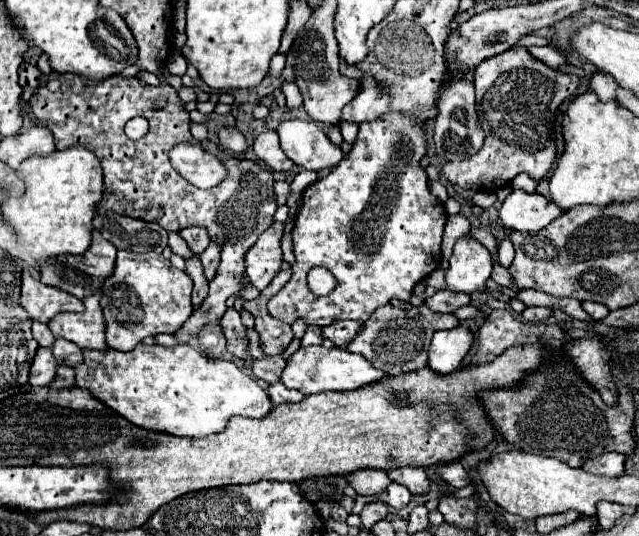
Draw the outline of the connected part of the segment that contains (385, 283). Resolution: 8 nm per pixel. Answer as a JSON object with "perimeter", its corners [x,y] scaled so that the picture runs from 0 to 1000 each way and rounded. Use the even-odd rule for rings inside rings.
{"perimeter":[[[613,209],[613,213],[607,213],[607,216],[598,220],[598,224],[567,228],[567,231],[563,231],[560,257],[557,257],[557,265],[554,265],[545,295],[535,299],[529,310],[523,310],[520,321],[516,321],[510,332],[504,332],[504,336],[491,340],[488,347],[482,347],[482,351],[476,354],[476,362],[473,362],[473,384],[466,388],[463,410],[460,410],[460,451],[463,451],[466,440],[469,440],[469,451],[457,455],[460,478],[463,478],[463,489],[460,489],[460,496],[457,496],[457,519],[454,519],[454,526],[435,545],[435,552],[429,552],[429,556],[419,563],[419,582],[423,582],[429,593],[457,604],[457,601],[469,590],[469,593],[479,597],[479,604],[501,604],[501,608],[513,608],[513,604],[520,604],[520,601],[526,601],[526,597],[563,597],[563,601],[570,601],[570,597],[579,593],[579,586],[582,586],[588,575],[604,571],[613,556],[623,556],[623,560],[629,560],[629,563],[642,563],[648,534],[651,534],[657,522],[664,522],[676,504],[682,504],[685,493],[689,493],[689,481],[692,481],[692,474],[689,474],[689,451],[692,451],[692,433],[695,433],[695,418],[698,418],[698,407],[701,407],[701,403],[698,403],[698,392],[695,392],[695,381],[670,354],[670,328],[667,328],[664,313],[657,313],[657,299],[660,299],[664,284],[667,284],[667,261],[664,261],[664,231],[660,231],[657,224],[645,224],[642,216],[629,216],[629,213]],[[488,496],[510,496],[510,500],[516,500],[520,511],[526,515],[529,534],[523,537],[523,545],[516,545],[516,549],[507,552],[507,556],[495,556],[488,545],[482,545],[479,511],[482,511],[482,504],[485,504]]]}

